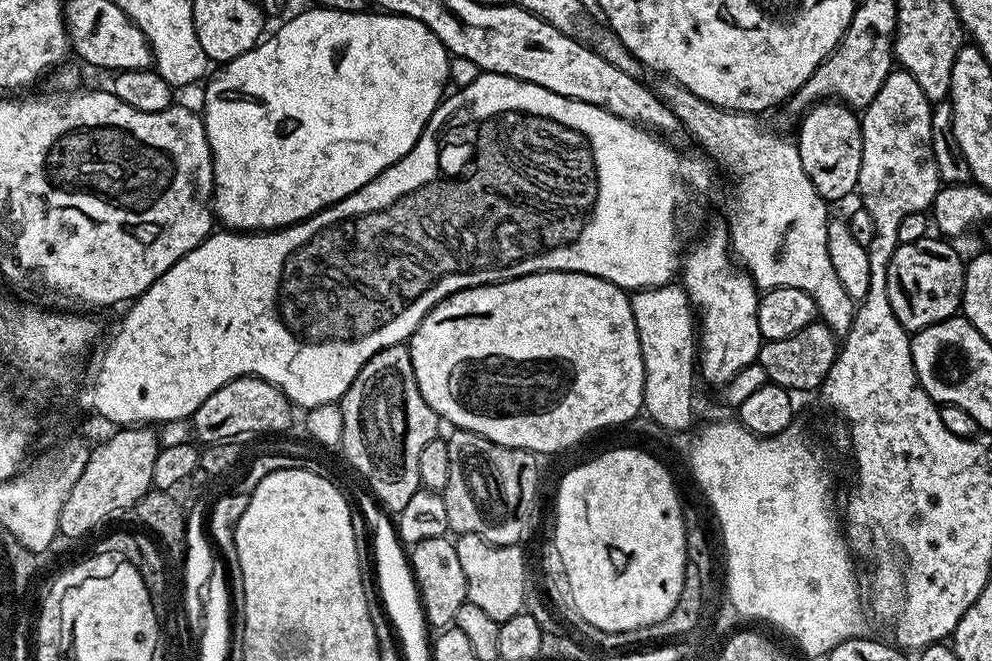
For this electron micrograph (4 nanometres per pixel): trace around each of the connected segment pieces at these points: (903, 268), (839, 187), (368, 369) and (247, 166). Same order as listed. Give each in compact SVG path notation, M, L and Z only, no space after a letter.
M925 238L900 244L894 250L888 267L888 297L890 306L909 334L934 326L961 311L964 299L965 261L944 238Z
M817 102L799 117L800 133L794 136L806 178L829 202L844 200L856 192L858 170L862 170L860 116L843 102Z
M407 343L389 344L371 353L366 366L360 367L354 382L350 382L346 394L338 403L342 410L342 453L364 475L371 495L389 513L399 514L406 502L422 488L418 478L418 458L426 442L437 439L439 432L436 431L442 427L440 417L428 405L426 398L422 398L422 390L418 390L414 362L410 362Z
M313 6L309 12L289 15L280 25L276 36L261 39L255 48L246 54L227 61L224 68L212 81L209 79L205 90L205 106L202 113L204 129L208 135L208 145L212 151L214 166L214 186L212 206L214 216L225 229L238 232L266 232L286 228L289 224L299 224L315 212L328 208L331 204L345 200L362 186L366 186L382 170L397 164L418 142L426 122L446 95L444 84L449 83L448 62L450 53L443 42L422 22L409 16L381 14L376 10L362 12L339 12Z

